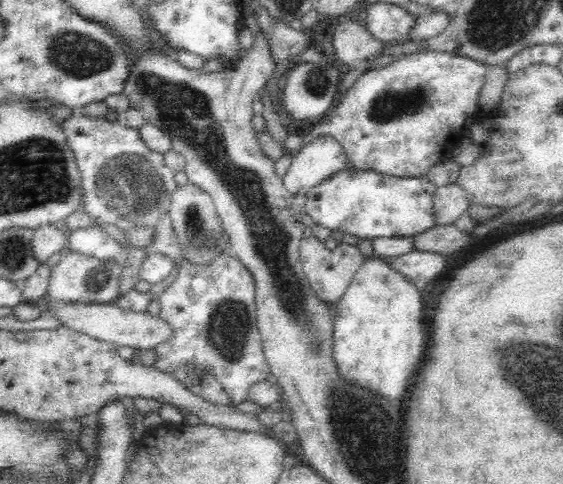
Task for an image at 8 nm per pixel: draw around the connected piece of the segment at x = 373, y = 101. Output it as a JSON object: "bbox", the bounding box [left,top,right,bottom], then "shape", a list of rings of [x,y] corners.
{"bbox":[300,47,485,177],"shape":[[[407,47],[395,56],[391,64],[366,71],[347,91],[339,93],[331,110],[300,130],[301,143],[321,136],[333,137],[341,143],[348,161],[357,170],[373,170],[395,177],[426,176],[431,167],[441,162],[445,151],[466,135],[467,125],[477,120],[477,100],[485,74],[484,64],[474,59],[453,52]]]}

